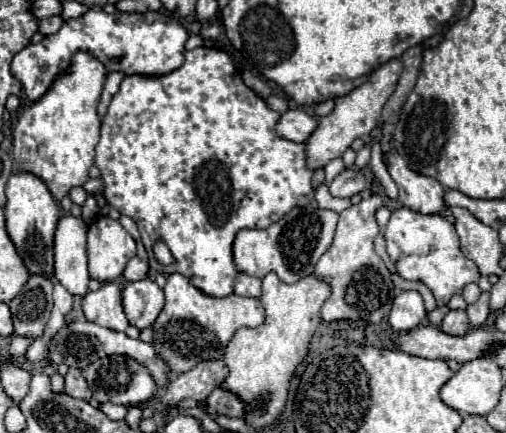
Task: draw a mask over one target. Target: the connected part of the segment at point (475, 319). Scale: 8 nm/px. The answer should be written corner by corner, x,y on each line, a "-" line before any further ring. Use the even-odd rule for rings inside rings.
484,291
476,303
468,305
466,313
470,317
470,323
474,327
480,327
488,319
488,315
490,315
490,309
488,309
488,291

